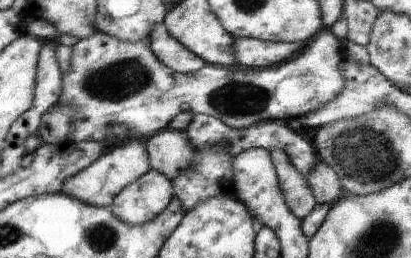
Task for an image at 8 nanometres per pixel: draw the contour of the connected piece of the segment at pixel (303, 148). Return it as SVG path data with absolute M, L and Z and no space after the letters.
M196 113L185 131L189 134L190 142L195 146L195 164L188 171L183 171L171 180L173 182L173 199L182 202L185 214L193 209L199 201L213 197L229 197L239 200L240 196L235 188L232 160L247 149L287 150L287 154L291 154L290 161L295 162L295 166L299 166L299 170L303 170L303 174L306 175L313 173L317 166L315 165L317 158L313 154L311 144L307 140L303 140L298 133L291 132L287 126L279 124L277 120L257 123L257 126L251 125L246 129L236 129L227 126L226 123L215 117Z

